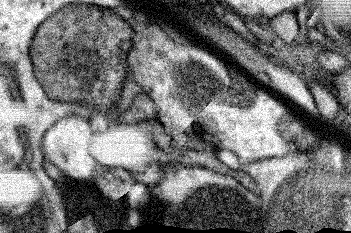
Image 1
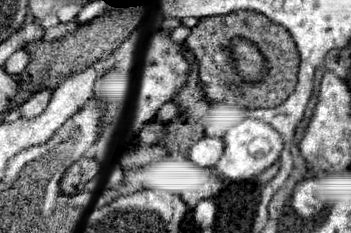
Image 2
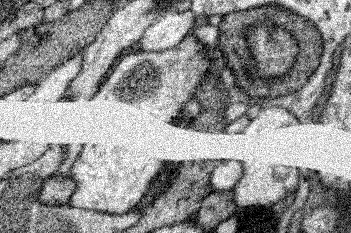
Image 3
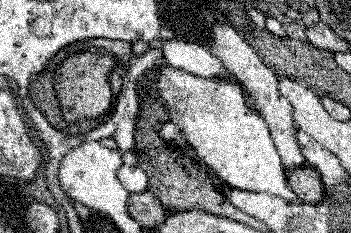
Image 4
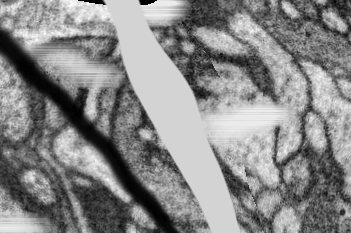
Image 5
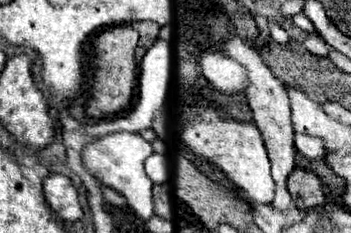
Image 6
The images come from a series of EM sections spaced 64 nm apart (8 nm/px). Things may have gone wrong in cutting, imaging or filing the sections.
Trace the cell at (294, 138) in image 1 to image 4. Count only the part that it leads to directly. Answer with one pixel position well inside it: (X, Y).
(306, 182)

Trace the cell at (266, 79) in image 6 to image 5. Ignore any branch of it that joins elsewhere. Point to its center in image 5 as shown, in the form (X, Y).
(285, 74)

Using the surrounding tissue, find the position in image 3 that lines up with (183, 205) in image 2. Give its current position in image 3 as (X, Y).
(204, 228)

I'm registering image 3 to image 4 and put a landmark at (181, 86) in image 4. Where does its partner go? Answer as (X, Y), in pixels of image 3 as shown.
(169, 62)

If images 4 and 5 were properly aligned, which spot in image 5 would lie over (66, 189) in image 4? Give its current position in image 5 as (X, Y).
(53, 159)

